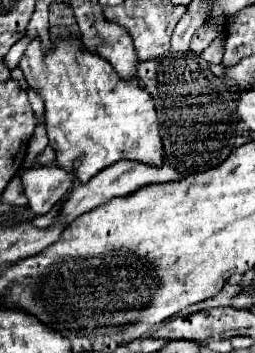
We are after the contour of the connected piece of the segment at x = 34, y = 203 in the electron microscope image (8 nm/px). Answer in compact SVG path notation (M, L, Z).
M35 165L21 169L19 177L31 211L43 215L69 193L75 171L65 171L59 165Z

